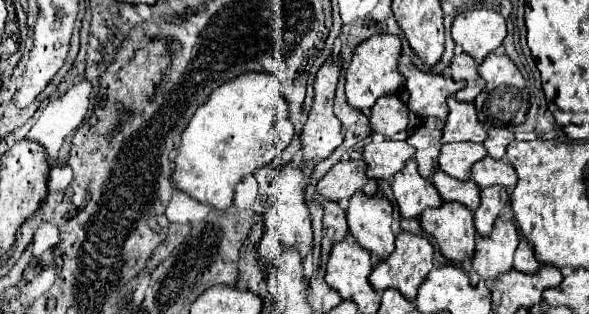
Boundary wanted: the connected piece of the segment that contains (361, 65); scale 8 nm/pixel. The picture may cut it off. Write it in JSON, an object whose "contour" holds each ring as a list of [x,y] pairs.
{"contour":[[[377,35],[357,45],[351,65],[347,67],[347,83],[345,83],[347,101],[351,107],[371,109],[379,97],[399,93],[399,89],[405,85],[405,77],[397,71],[399,55],[401,55],[401,41],[397,35]]]}

